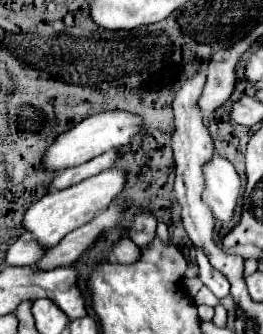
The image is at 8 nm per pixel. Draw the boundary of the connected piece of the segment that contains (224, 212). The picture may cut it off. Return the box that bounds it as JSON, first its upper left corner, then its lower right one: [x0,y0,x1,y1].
[201,153,241,221]

